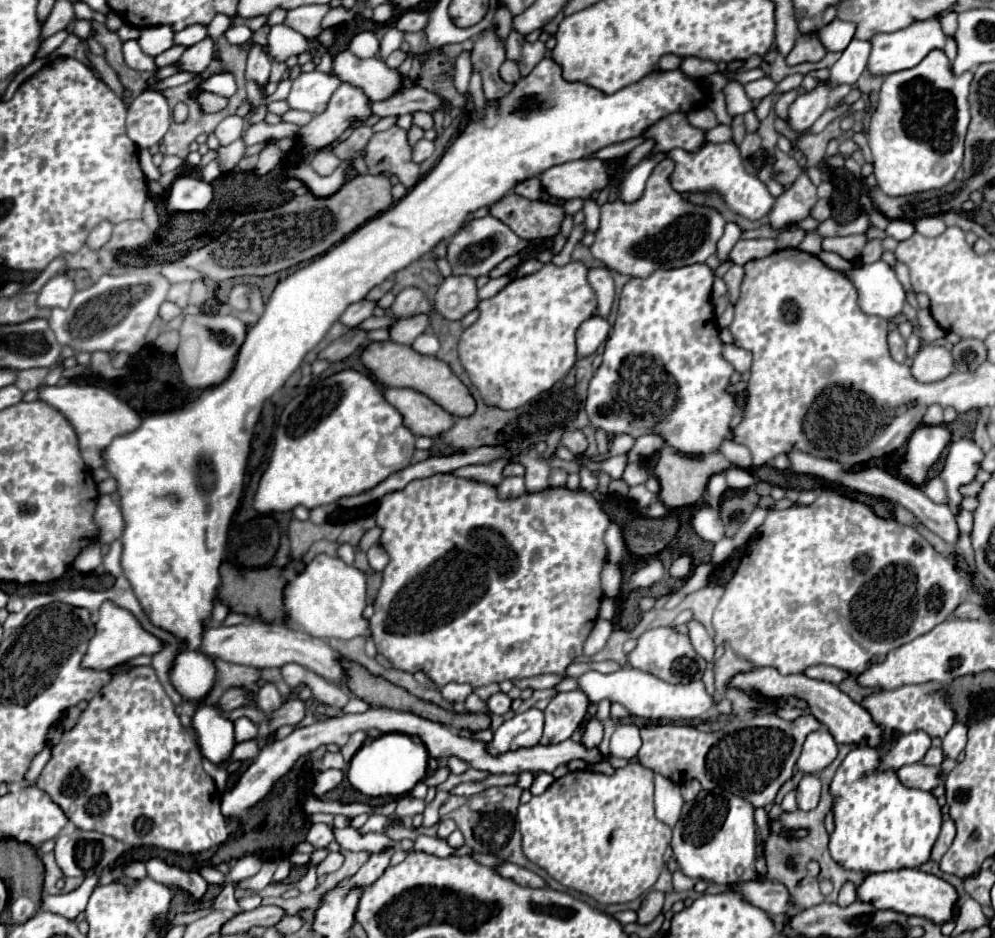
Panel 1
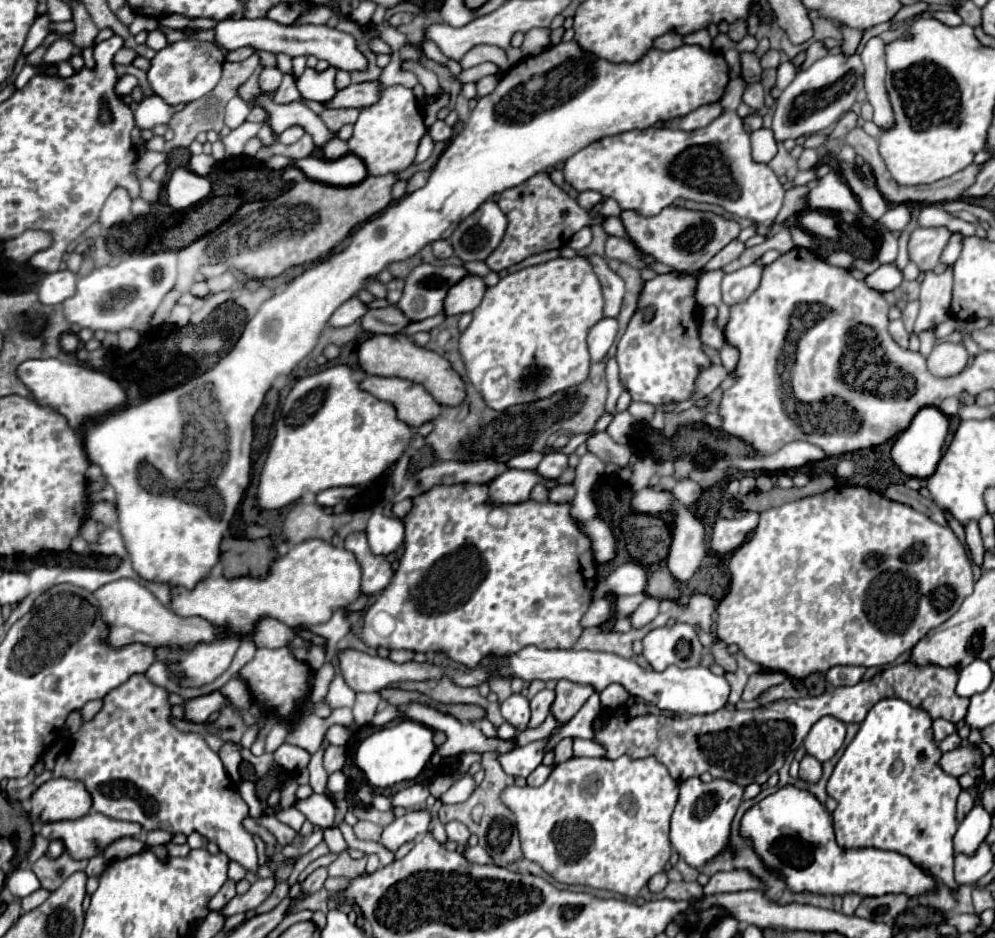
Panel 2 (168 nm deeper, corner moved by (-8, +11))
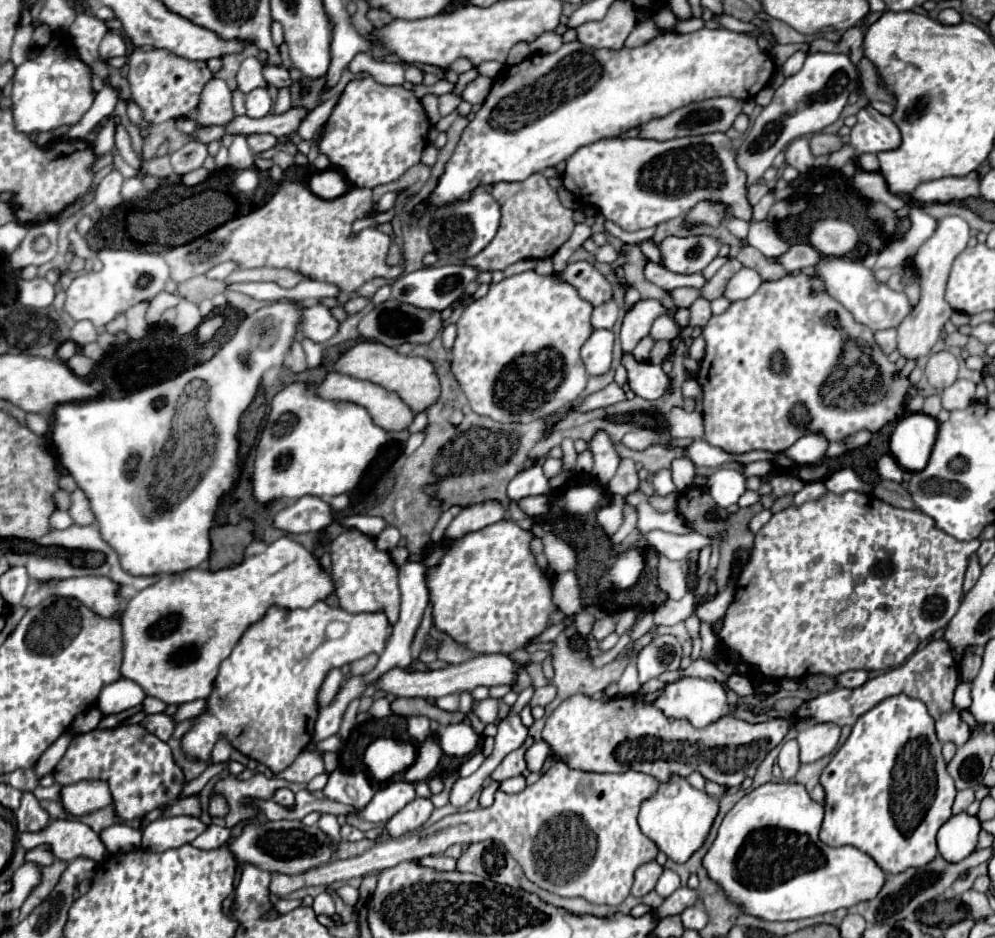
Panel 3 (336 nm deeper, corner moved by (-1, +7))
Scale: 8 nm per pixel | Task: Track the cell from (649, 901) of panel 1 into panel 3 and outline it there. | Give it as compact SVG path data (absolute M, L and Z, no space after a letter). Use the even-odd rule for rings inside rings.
M648 861L648 863L640 865L634 873L632 895L634 897L644 897L646 893L650 893L656 887L656 881L662 875L662 871L664 871L664 867L658 865L656 861Z

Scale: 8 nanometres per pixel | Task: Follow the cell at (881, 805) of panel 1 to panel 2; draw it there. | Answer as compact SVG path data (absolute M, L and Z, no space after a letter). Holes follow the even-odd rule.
M883 699L869 711L859 733L835 765L835 771L827 781L827 793L837 801L833 831L839 847L897 851L933 873L951 893L957 893L959 883L953 879L953 835L957 831L955 803L961 787L955 777L943 773L939 757L941 751L931 737L931 717L923 709L915 709L901 699Z

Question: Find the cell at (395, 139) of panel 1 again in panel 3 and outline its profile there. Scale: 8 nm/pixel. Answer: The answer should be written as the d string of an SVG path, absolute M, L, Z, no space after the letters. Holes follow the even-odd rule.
M366 75L362 79L350 81L344 87L338 103L334 105L328 121L324 123L324 135L318 143L318 149L322 155L326 155L330 159L332 169L338 169L340 173L344 173L344 177L348 179L350 185L374 189L376 185L396 181L412 165L420 163L422 149L428 143L428 131L430 131L430 121L426 117L426 111L424 111L420 99L412 91L408 91L400 85L392 85L392 87L380 85L370 75Z

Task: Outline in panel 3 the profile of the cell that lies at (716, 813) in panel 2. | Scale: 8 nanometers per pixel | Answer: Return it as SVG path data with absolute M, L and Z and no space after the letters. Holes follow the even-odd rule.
M670 775L668 781L658 785L652 797L642 801L638 813L638 825L640 831L646 837L650 837L660 851L668 855L668 859L684 863L704 843L716 813L718 813L718 801L714 797L710 797L706 791L694 789L684 777Z

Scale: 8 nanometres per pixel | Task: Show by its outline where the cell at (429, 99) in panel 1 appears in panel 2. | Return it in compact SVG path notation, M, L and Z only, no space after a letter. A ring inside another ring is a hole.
M367 81L359 85L349 85L349 89L337 91L335 99L327 107L369 107L381 99L383 85L379 81Z

